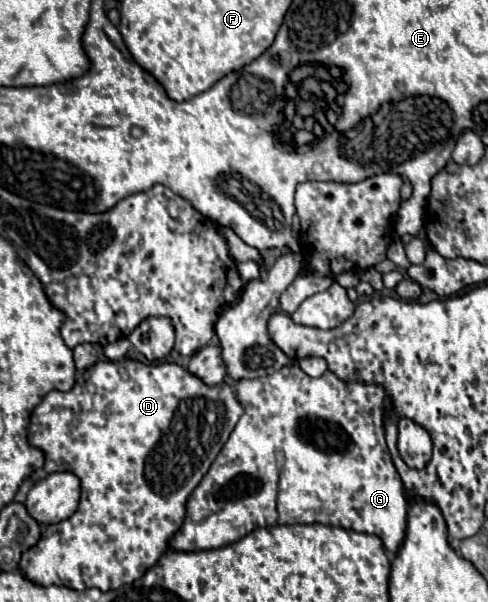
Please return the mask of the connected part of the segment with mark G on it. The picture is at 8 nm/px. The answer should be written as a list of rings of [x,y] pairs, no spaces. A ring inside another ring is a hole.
[[[294,362],[276,374],[240,380],[236,396],[244,406],[244,416],[238,420],[208,474],[190,494],[186,502],[186,518],[168,542],[172,550],[194,552],[222,548],[250,534],[258,526],[296,522],[342,526],[356,532],[376,534],[386,550],[398,552],[398,544],[402,544],[402,528],[406,528],[406,498],[402,480],[384,440],[382,412],[388,406],[388,400],[382,388],[338,380],[330,370],[318,378],[310,378]],[[274,450],[282,450],[286,456],[282,468],[276,464]]]

